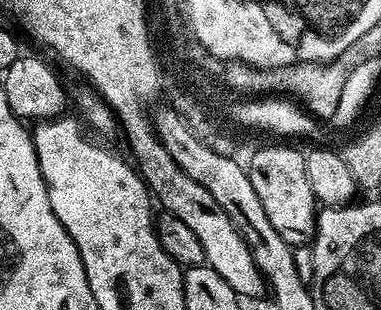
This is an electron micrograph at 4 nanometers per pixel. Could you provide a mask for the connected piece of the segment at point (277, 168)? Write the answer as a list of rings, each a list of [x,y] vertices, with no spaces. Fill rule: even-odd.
[[[275,143],[279,145],[263,145],[260,149],[255,149],[251,153],[251,158],[245,161],[245,168],[249,175],[249,183],[253,183],[253,191],[257,191],[257,199],[261,199],[261,207],[265,207],[265,215],[269,215],[269,223],[273,223],[273,228],[277,231],[277,235],[281,235],[281,239],[285,239],[285,243],[292,247],[310,246],[315,239],[315,219],[317,216],[317,202],[313,195],[313,187],[309,187],[309,175],[305,175],[305,156],[302,152],[298,153],[295,149],[290,149],[290,144]]]

